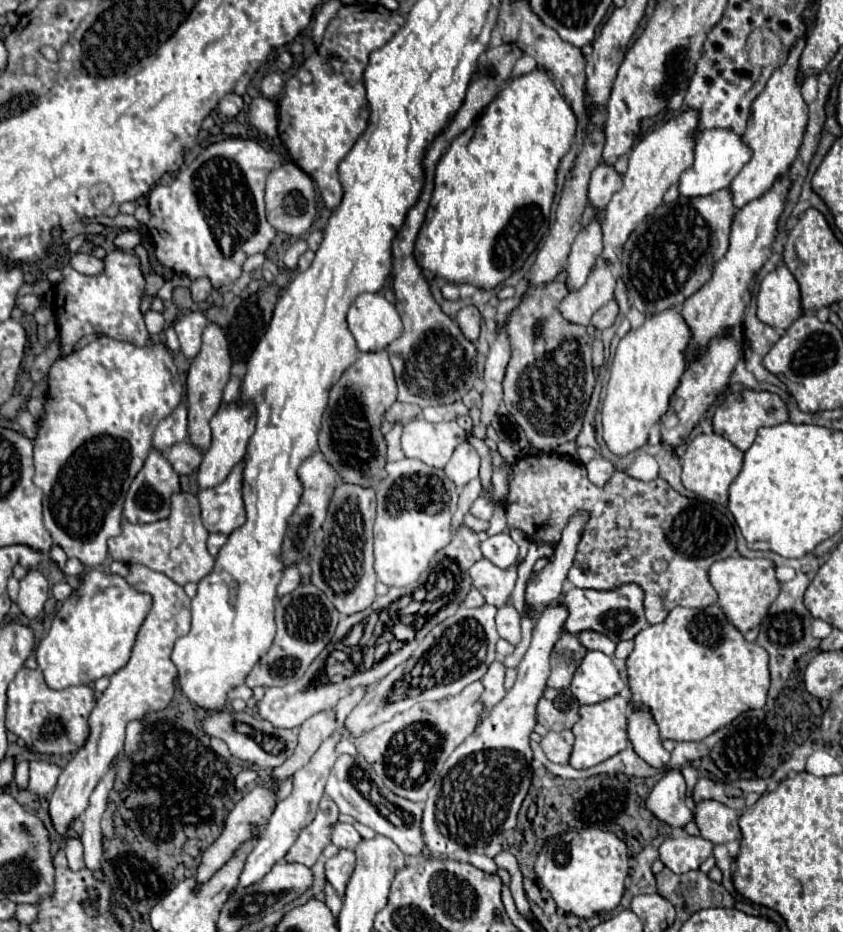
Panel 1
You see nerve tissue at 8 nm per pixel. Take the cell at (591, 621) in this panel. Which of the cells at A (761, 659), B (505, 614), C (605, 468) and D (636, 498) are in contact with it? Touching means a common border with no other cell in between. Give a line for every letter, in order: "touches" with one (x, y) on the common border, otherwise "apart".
A: touches (640, 631)
B: apart
C: apart
D: touches (621, 587)

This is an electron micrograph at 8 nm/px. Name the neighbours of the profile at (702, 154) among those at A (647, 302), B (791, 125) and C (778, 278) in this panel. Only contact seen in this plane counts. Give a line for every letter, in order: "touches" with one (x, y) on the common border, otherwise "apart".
A: touches (704, 195)
B: touches (745, 163)
C: apart

